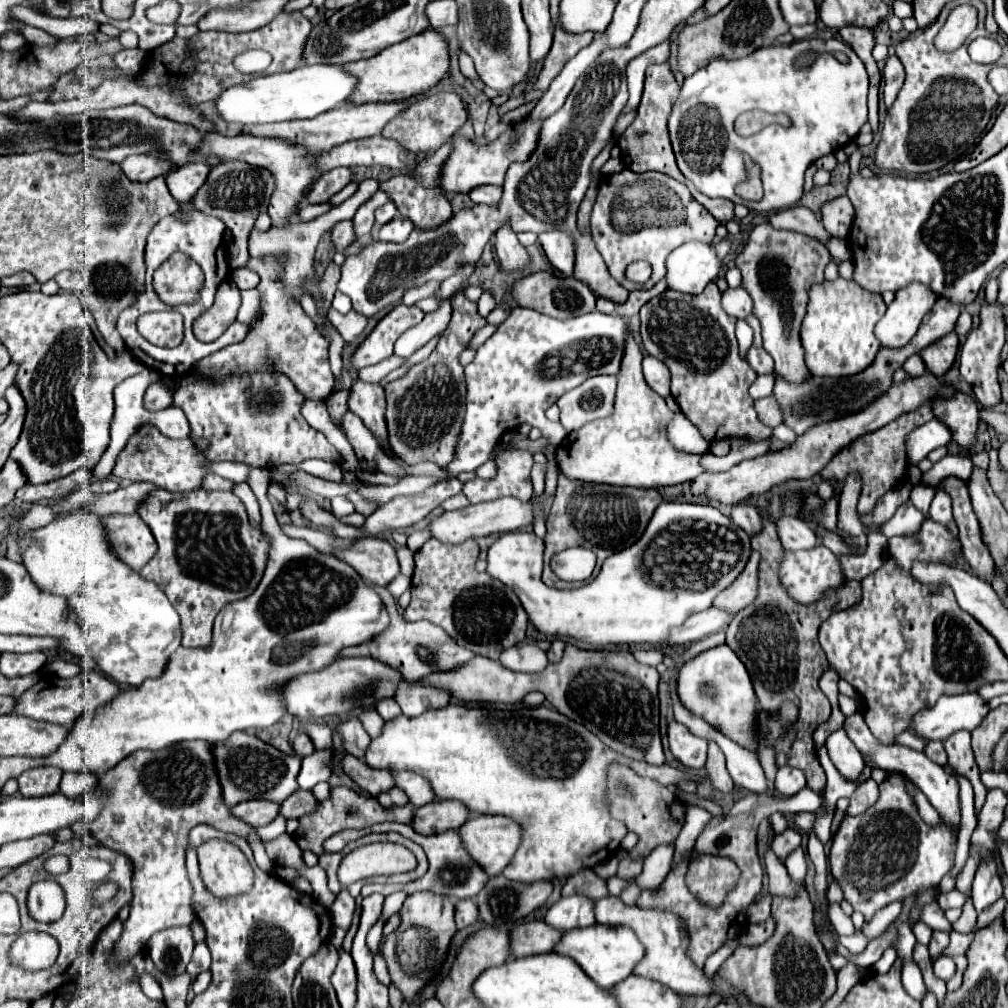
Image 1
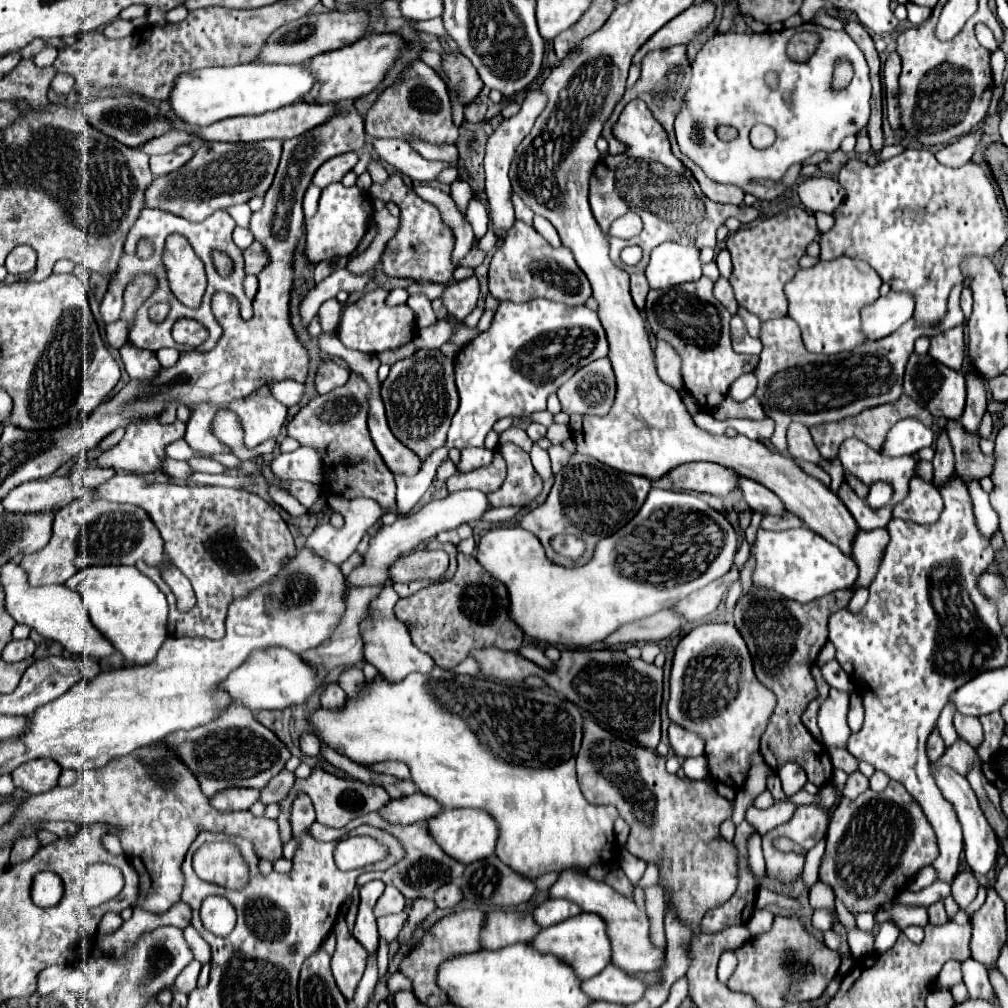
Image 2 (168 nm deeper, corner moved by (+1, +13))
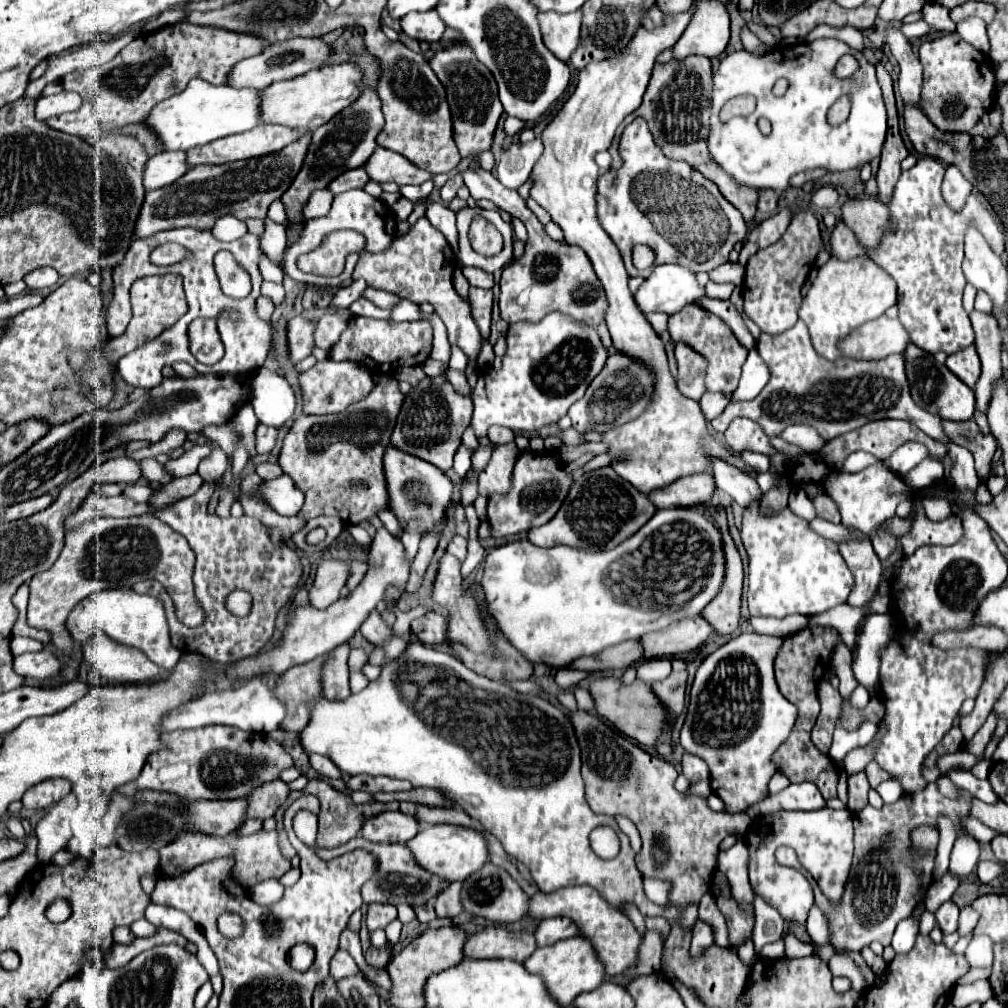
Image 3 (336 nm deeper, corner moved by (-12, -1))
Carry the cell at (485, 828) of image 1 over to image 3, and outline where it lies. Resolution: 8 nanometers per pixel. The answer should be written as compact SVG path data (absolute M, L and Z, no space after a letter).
M434 824L420 830L418 836L414 836L408 842L414 858L418 858L418 864L422 864L424 870L430 870L432 874L438 874L440 878L446 878L448 882L460 880L464 882L472 872L480 870L484 862L488 860L488 846L486 838L464 826L450 826L450 824Z

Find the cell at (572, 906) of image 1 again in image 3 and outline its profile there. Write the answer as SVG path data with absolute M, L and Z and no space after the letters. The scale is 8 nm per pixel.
M546 918L538 924L534 938L538 946L550 946L558 940L566 940L578 934L578 928L568 918Z

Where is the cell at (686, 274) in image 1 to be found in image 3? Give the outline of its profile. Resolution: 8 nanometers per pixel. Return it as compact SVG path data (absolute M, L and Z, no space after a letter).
M662 264L642 282L634 298L642 314L674 314L704 294L706 292L698 286L694 272L678 264Z

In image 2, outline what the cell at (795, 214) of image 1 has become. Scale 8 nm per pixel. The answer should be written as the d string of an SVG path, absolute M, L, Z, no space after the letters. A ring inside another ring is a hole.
M631 100L621 112L617 124L613 126L613 135L628 146L625 154L605 156L597 162L591 174L589 186L589 204L597 224L603 234L609 238L609 258L613 264L629 274L645 272L645 264L649 264L651 250L665 240L675 240L683 244L695 244L699 248L711 246L715 248L715 232L729 218L735 216L741 224L751 224L763 218L763 212L755 206L727 206L711 202L699 188L691 170L687 170L673 154L667 140L665 130L655 120L655 116L647 110L643 100ZM625 212L635 212L643 220L643 232L633 240L621 240L609 236L611 222L621 218ZM637 244L643 248L643 260L639 266L629 268L619 260L619 252L625 246Z

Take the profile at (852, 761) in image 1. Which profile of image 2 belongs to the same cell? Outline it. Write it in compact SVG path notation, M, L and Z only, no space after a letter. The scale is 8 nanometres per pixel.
M831 688L829 698L821 704L819 710L819 728L823 734L823 744L827 748L847 748L851 730L847 726L849 696Z

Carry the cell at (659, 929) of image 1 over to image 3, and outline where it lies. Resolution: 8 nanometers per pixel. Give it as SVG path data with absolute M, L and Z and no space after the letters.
M568 886L556 892L536 892L530 898L530 910L528 916L538 920L552 918L552 916L566 916L570 918L576 926L580 936L590 938L594 944L594 952L600 956L602 966L606 966L606 974L610 976L618 976L624 972L624 968L632 966L636 962L636 952L638 946L642 942L640 934L636 932L636 928L632 926L632 922L618 910L614 910L608 902L604 902L600 898L600 894L590 888L590 886Z

